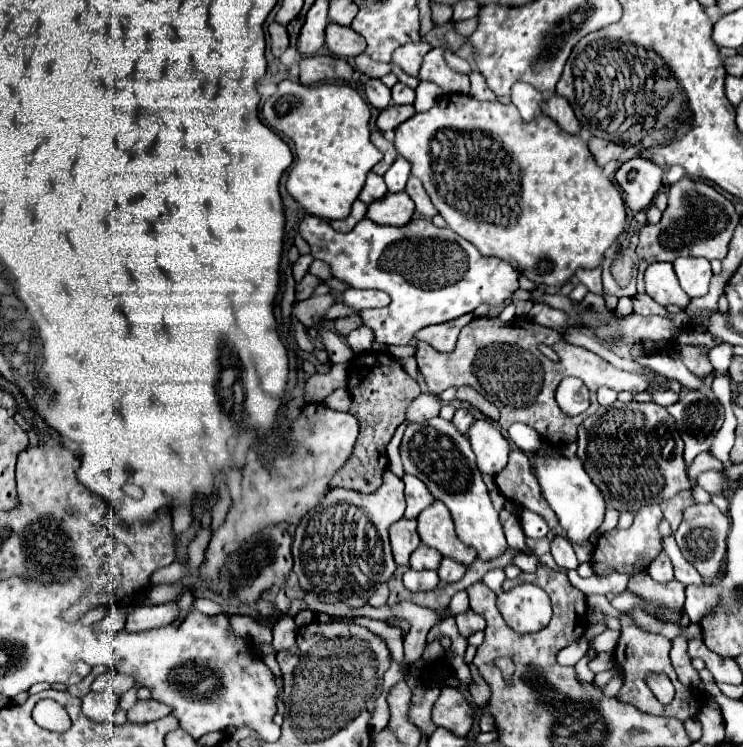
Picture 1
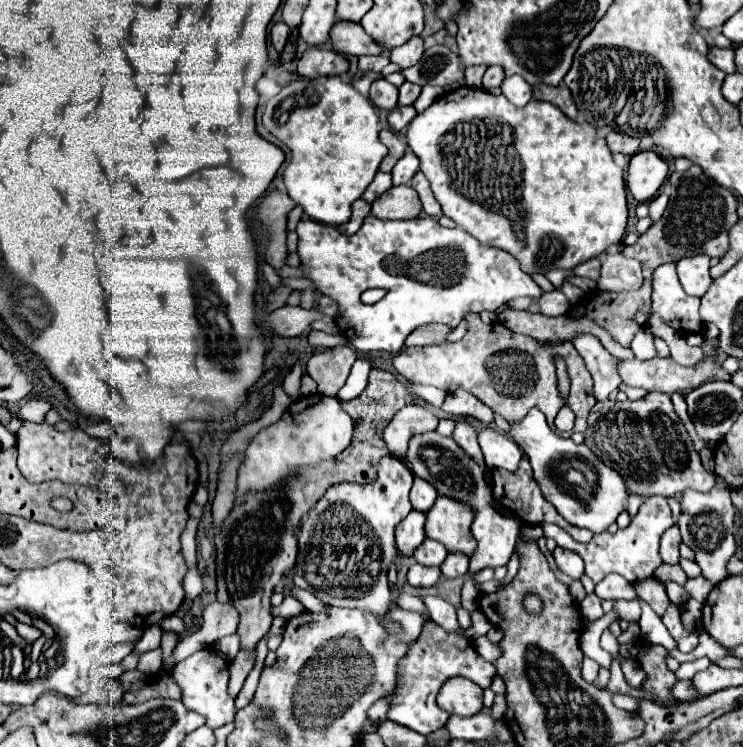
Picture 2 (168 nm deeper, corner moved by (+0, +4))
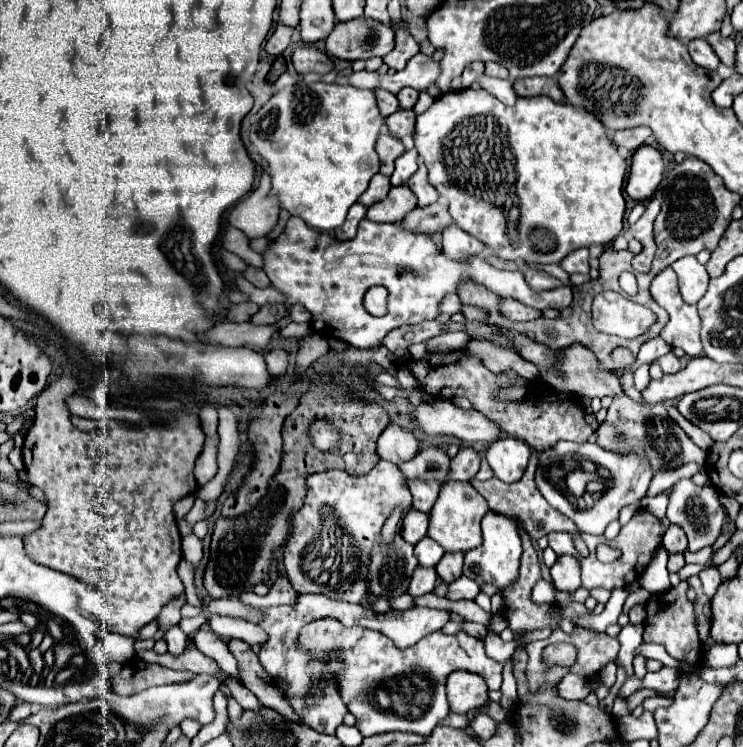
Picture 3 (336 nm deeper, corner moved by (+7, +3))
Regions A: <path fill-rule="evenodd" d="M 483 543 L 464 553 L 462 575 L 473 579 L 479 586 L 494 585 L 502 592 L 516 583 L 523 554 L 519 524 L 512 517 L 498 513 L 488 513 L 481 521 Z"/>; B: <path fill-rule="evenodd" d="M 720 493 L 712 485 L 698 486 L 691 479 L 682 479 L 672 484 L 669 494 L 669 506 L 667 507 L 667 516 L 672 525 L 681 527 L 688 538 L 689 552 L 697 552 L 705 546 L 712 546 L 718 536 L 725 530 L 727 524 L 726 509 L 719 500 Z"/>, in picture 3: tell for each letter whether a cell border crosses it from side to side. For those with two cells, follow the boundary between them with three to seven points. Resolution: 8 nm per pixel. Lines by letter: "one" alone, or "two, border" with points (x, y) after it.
A: one
B: one

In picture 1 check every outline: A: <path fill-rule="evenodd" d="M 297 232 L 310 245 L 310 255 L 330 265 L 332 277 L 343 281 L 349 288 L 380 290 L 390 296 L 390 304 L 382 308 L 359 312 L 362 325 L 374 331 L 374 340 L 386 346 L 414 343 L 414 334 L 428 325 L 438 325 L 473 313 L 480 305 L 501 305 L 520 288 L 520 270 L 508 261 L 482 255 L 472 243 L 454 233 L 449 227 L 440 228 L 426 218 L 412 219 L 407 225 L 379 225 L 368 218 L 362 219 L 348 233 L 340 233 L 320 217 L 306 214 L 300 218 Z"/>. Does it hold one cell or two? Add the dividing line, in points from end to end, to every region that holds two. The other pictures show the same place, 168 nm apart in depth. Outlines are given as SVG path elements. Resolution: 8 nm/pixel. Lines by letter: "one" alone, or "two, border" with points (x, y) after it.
A: one

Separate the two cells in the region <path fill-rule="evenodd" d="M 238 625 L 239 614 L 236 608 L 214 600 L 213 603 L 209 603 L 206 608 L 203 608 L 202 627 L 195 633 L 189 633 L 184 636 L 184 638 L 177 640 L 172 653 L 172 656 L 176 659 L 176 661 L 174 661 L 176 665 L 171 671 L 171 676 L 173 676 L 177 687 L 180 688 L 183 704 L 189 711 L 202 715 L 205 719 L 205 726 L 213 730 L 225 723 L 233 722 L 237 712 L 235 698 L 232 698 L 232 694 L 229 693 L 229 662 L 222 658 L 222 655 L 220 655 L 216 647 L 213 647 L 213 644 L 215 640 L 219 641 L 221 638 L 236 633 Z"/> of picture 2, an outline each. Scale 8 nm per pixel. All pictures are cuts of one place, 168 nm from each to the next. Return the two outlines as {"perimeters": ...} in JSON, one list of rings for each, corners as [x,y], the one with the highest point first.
{"perimeters":[[[[214,600],[203,608],[203,620],[200,629],[189,633],[177,640],[172,656],[174,663],[182,662],[202,649],[213,647],[215,640],[224,638],[237,632],[239,614],[236,608]]],[[[216,647],[202,649],[178,662],[171,671],[174,682],[180,688],[181,700],[189,711],[202,715],[205,726],[217,729],[225,723],[233,722],[237,707],[235,698],[229,693],[229,662],[222,658]]]]}

